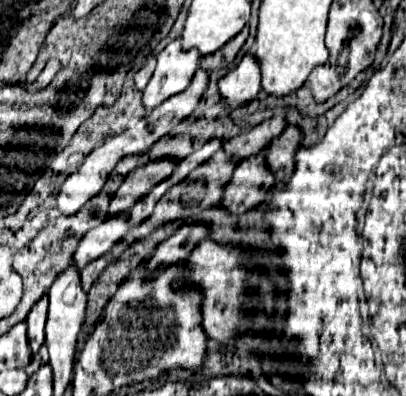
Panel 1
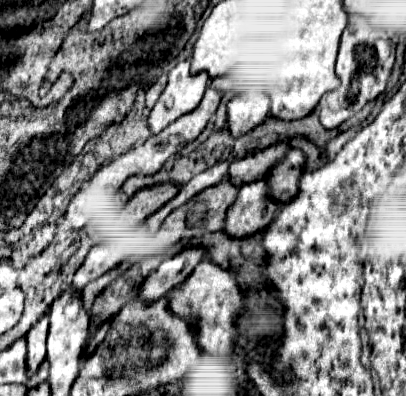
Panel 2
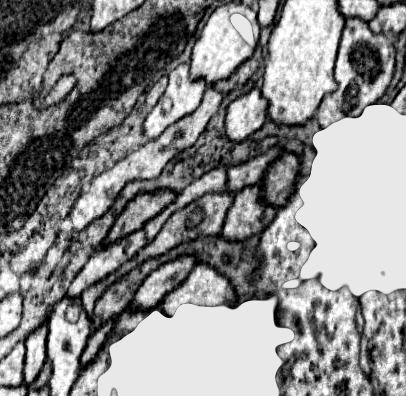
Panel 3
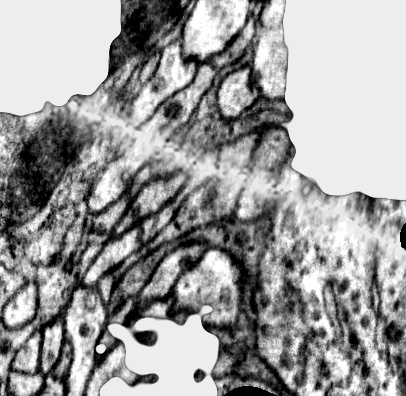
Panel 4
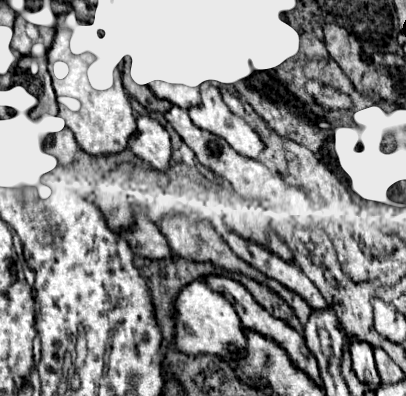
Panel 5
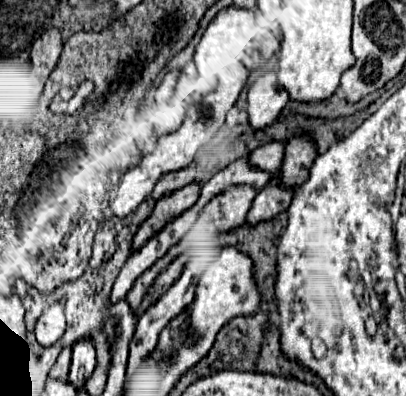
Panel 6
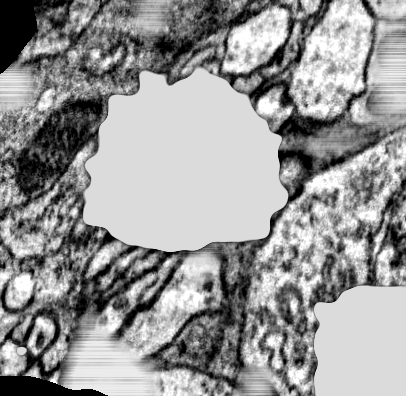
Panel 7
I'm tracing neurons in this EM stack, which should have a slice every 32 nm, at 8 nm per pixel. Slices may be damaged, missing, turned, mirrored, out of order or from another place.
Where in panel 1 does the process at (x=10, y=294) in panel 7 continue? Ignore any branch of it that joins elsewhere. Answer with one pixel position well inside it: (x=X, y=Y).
(x=4, y=300)

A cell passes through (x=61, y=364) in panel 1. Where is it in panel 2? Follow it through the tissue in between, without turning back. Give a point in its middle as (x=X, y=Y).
(x=69, y=330)

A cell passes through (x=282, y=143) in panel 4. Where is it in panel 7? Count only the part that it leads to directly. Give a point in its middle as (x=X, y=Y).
(x=292, y=171)

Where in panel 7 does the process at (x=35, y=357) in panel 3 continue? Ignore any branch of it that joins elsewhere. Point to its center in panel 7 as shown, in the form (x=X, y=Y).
(x=43, y=332)

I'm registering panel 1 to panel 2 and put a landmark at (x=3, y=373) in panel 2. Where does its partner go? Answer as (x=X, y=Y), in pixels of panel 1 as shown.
(x=4, y=362)

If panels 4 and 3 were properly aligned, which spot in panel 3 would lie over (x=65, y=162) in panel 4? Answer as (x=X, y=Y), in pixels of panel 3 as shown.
(x=51, y=179)

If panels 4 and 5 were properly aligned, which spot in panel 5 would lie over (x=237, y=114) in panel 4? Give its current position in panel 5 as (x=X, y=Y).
(x=150, y=159)

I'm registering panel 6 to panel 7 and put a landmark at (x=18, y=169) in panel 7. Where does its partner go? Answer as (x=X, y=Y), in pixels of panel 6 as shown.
(x=13, y=226)

